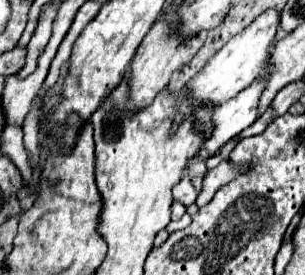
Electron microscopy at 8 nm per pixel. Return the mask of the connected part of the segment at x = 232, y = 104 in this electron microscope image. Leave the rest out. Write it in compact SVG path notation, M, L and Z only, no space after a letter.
M256 81L250 87L246 87L244 91L240 91L234 99L226 101L224 105L220 105L214 111L214 115L212 115L214 129L200 147L200 151L206 157L216 155L226 141L230 141L242 129L250 127L256 121L256 107L258 107L258 97L260 97L262 89L264 89L262 81Z

